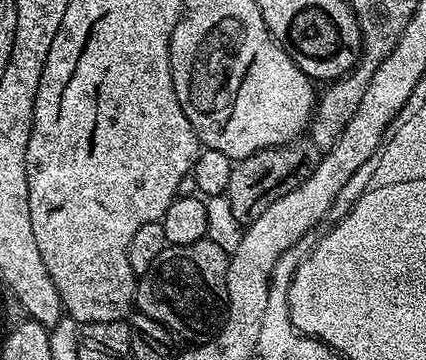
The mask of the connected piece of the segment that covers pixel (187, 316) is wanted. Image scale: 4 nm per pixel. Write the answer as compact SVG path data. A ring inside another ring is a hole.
M206 239L197 243L168 245L161 251L161 255L157 255L157 259L153 259L149 271L145 271L138 278L135 286L134 308L149 319L164 325L180 342L202 343L215 340L215 336L223 330L223 324L227 321L228 260L229 255L224 249Z

